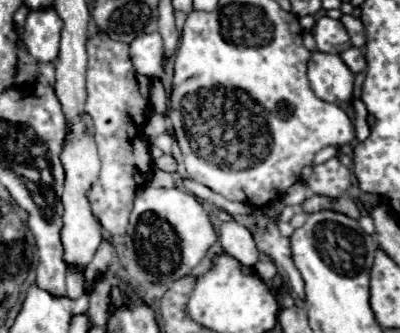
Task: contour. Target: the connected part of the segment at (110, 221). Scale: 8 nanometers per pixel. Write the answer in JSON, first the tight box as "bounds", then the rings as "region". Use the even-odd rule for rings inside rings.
{"bounds":[85,34,151,234],"region":[[[97,34],[87,42],[87,54],[89,54],[89,66],[87,66],[87,102],[85,102],[85,112],[93,118],[95,126],[95,142],[99,148],[99,158],[101,158],[101,174],[97,184],[89,190],[89,202],[93,208],[95,218],[101,222],[101,226],[109,234],[125,234],[125,224],[129,220],[129,212],[133,208],[133,200],[139,188],[147,186],[149,172],[151,172],[151,156],[149,156],[149,146],[143,138],[143,128],[145,120],[149,116],[149,82],[141,84],[137,82],[137,72],[129,60],[129,46],[111,40],[105,34]]]}

